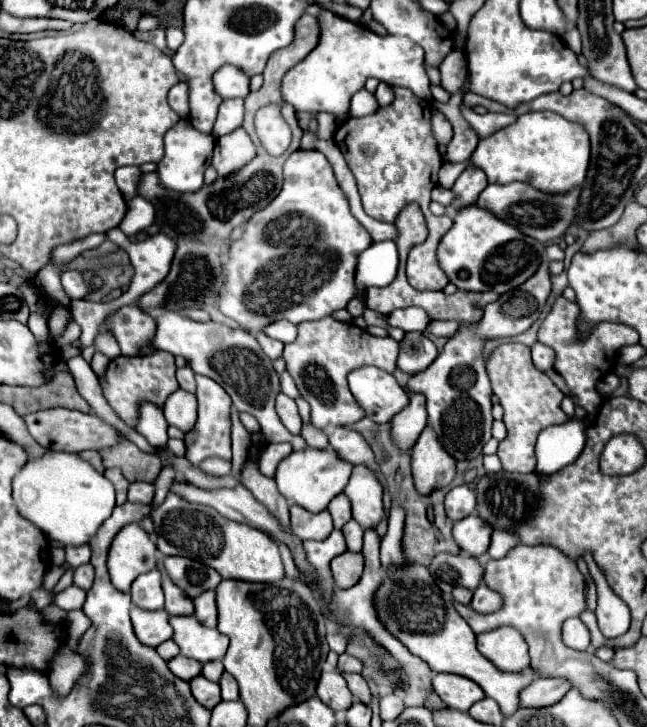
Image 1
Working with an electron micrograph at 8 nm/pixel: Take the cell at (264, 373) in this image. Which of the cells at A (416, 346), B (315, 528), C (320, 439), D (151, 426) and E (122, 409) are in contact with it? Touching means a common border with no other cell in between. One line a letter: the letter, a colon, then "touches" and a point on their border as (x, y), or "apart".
A: apart
B: apart
C: touches (304, 440)
D: apart
E: touches (166, 351)

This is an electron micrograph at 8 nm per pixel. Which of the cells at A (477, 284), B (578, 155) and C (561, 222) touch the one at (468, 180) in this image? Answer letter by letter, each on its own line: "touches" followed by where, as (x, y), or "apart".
A: touches (465, 205)
B: touches (481, 170)
C: touches (480, 192)

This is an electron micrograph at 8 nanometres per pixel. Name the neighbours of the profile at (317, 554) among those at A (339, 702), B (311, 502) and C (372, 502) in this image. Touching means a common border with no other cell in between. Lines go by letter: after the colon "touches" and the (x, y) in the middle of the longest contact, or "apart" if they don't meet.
A: apart
B: apart
C: apart

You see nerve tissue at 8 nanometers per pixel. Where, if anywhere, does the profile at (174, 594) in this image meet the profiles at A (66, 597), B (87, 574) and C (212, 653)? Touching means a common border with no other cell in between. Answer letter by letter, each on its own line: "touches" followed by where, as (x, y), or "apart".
A: apart
B: apart
C: touches (181, 615)

